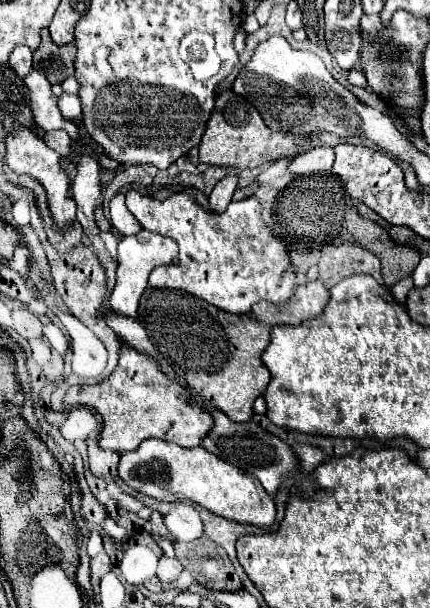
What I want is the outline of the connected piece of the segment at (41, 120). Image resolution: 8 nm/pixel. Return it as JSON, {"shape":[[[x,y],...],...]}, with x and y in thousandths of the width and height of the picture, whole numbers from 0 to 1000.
{"shape":[[[74,113],[60,130],[56,130],[65,150],[70,150],[70,166],[74,166],[74,186],[84,196],[84,206],[98,215],[126,215],[126,212],[153,212],[163,229],[186,229],[181,209],[167,199],[153,199],[130,173],[130,160],[116,150],[116,137],[84,117]]]}

